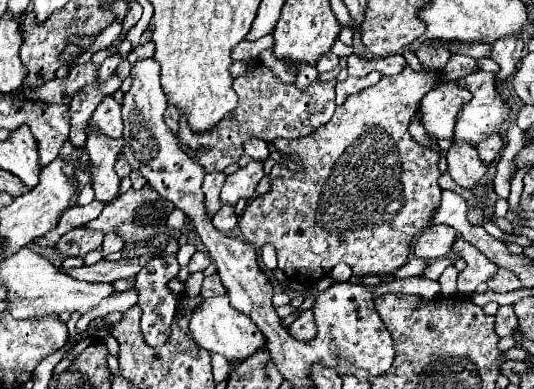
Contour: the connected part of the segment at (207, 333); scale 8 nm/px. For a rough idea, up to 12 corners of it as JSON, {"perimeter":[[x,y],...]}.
{"perimeter":[[227,295],[203,299],[189,329],[199,347],[241,363],[265,345]]}

